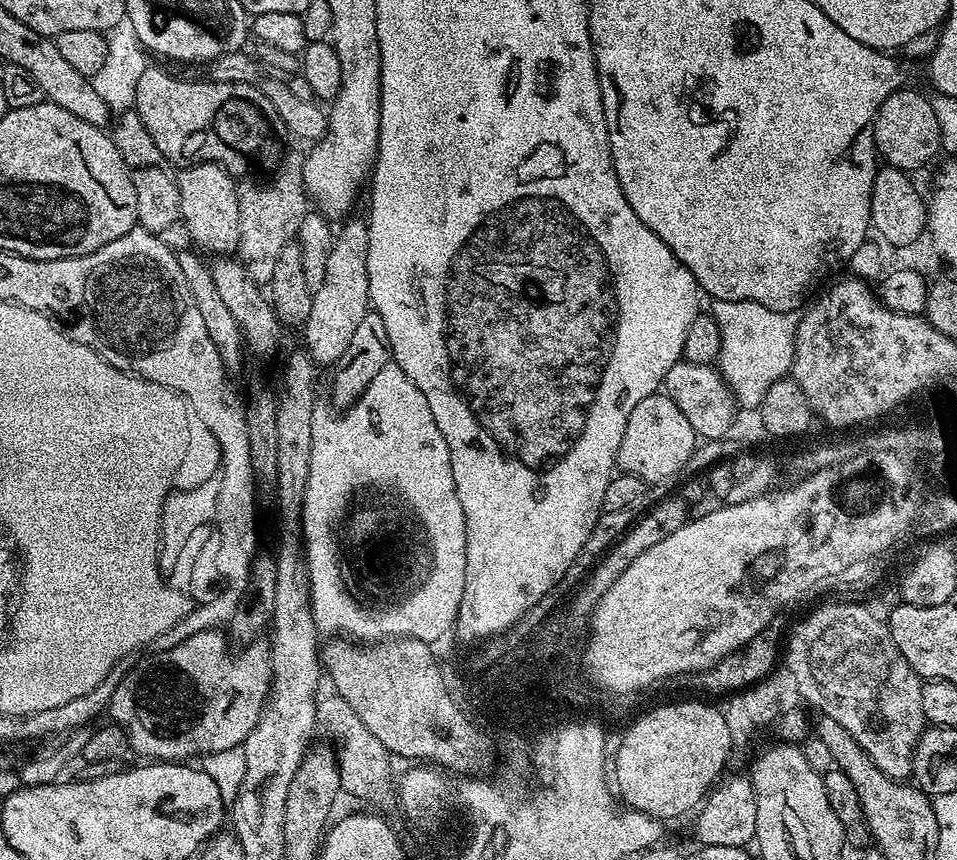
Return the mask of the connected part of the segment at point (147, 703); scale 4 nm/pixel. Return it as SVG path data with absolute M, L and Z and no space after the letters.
M193 631L178 646L164 646L149 660L136 664L116 684L108 712L128 734L133 753L152 762L188 762L207 753L239 749L254 730L272 686L272 662L267 651L252 648L235 656L228 652L229 637L220 632Z

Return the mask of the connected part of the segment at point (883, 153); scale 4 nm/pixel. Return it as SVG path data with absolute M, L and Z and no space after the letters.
M920 90L912 96L899 96L897 92L892 92L882 102L875 116L872 139L876 144L877 155L889 167L902 169L909 174L924 167L941 151L938 118L931 99Z

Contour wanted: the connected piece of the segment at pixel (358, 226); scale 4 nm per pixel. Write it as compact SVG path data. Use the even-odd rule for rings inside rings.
M348 218L339 225L332 241L330 258L326 258L326 274L322 278L322 286L318 286L312 294L310 314L304 319L304 344L313 364L336 366L353 337L354 330L361 324L362 318L370 311L370 278L366 270L366 254L368 253L368 221Z

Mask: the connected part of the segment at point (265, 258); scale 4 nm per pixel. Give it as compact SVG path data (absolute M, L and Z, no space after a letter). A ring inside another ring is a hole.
M298 155L281 159L272 180L259 184L244 178L236 185L240 215L240 247L238 259L250 278L258 285L271 285L278 254L297 239L302 218L310 211L310 197L304 188L304 165ZM280 168L280 169L279 169Z

